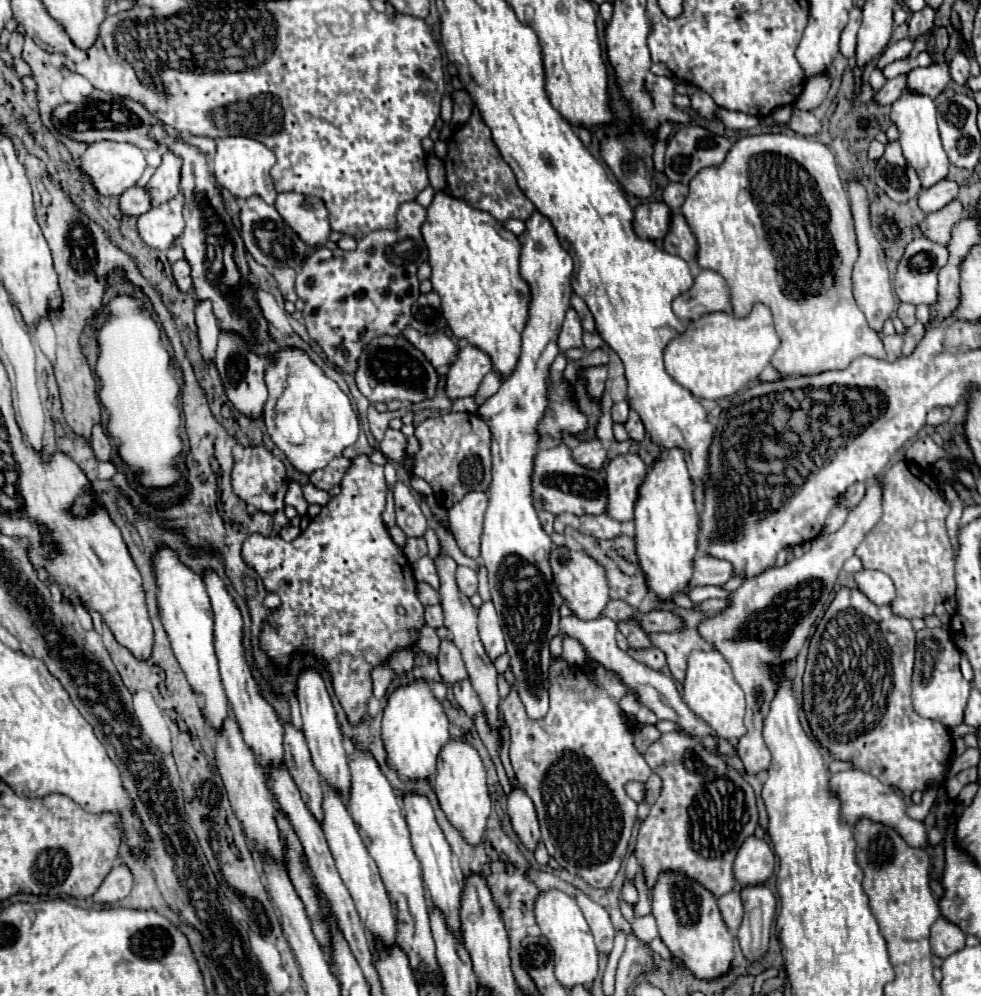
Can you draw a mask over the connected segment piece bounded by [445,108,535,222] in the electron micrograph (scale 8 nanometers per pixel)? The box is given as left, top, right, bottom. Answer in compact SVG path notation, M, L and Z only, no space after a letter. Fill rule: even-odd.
M473 108L471 118L461 128L457 128L453 138L449 140L449 150L447 150L447 158L445 158L445 172L447 172L447 186L453 196L457 196L457 198L463 196L465 200L469 200L471 206L489 212L499 222L505 222L511 218L525 222L535 212L533 202L517 188L515 176L513 176L511 168L503 162L503 158L491 138L491 130L483 122L477 108ZM479 172L483 176L481 186L475 184Z

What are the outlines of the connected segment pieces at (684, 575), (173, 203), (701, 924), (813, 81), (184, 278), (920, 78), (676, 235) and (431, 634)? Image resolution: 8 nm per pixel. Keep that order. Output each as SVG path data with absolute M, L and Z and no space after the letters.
M673 448L663 454L653 468L649 468L639 498L635 504L635 544L637 558L647 580L647 586L659 600L671 602L671 598L689 588L693 576L693 558L697 552L699 516L695 508L693 484L683 460L683 450Z
M181 192L173 198L173 200L167 200L165 204L159 204L159 206L153 206L149 212L141 214L139 220L137 220L137 228L139 228L139 234L141 238L155 250L167 250L175 244L177 236L181 236L183 228L185 228L185 222L183 222L183 196Z
M661 872L651 892L651 912L665 946L673 956L681 958L697 978L711 980L727 972L733 958L733 936L721 920L717 898L705 886L683 872Z
M821 72L815 78L809 78L803 92L801 92L801 96L797 98L795 106L799 110L815 110L825 100L825 96L829 92L829 86L831 86L829 72Z
M177 260L177 262L173 264L173 276L175 276L177 286L179 286L183 292L189 292L189 290L193 288L191 268L189 268L189 262L187 262L187 260Z
M949 60L933 62L933 64L925 66L925 68L913 68L907 74L909 88L915 90L915 92L929 94L931 98L935 98L939 92L943 92L949 82L951 82Z
M673 214L671 218L671 230L663 240L663 248L673 254L683 258L685 262L693 262L697 256L697 240L693 232L689 230L683 214Z
M421 626L421 630L419 630L419 648L427 654L427 656L437 656L437 652L439 652L439 638L437 638L437 634L435 634L435 630L431 628L431 626Z

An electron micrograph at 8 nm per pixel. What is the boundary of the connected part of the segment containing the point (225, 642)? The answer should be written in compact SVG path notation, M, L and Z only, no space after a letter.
M207 568L203 572L203 584L207 590L207 596L211 600L213 608L213 644L217 648L217 660L219 660L219 672L223 680L225 694L231 704L231 712L235 720L241 726L245 742L255 750L261 766L269 764L281 764L283 762L283 726L275 712L275 708L269 704L269 700L261 694L257 680L251 674L251 668L245 660L245 648L243 648L243 616L229 594L227 586L219 578L219 574L213 568Z

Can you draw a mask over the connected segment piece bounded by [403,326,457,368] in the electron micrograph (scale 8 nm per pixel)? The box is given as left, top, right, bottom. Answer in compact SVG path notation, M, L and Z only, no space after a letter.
M407 326L403 330L403 336L415 346L419 348L425 358L435 366L451 366L453 360L457 360L457 344L443 332L433 332L433 334L421 334L417 330L413 330L411 326Z

